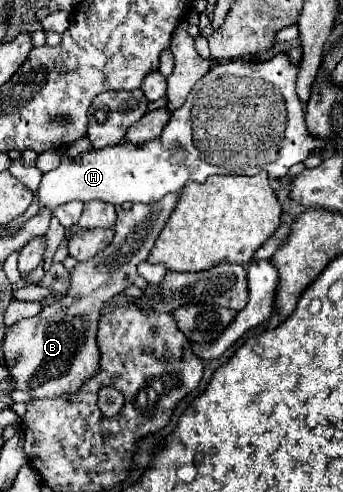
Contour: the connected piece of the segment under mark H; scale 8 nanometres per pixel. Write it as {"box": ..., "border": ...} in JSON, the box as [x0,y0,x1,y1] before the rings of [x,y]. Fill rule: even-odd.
{"box":[35,52,317,212],"border":[[[281,52],[273,56],[267,62],[247,62],[247,60],[227,60],[213,64],[213,68],[203,76],[195,86],[193,92],[187,96],[187,102],[175,110],[165,124],[159,138],[151,140],[143,146],[131,146],[131,144],[115,144],[109,148],[93,150],[89,154],[83,154],[77,160],[65,160],[59,168],[43,174],[41,184],[35,192],[39,200],[39,208],[49,208],[55,212],[59,206],[81,200],[101,200],[109,204],[123,204],[123,202],[143,202],[151,204],[161,200],[163,196],[171,192],[179,192],[185,182],[203,182],[211,174],[245,174],[253,176],[267,168],[271,162],[281,162],[281,176],[287,174],[287,170],[303,162],[311,152],[317,148],[317,140],[311,138],[311,134],[305,128],[305,114],[303,106],[299,104],[299,98],[295,94],[295,78],[297,78],[297,66],[289,62],[287,54]],[[199,96],[199,112],[195,112],[195,140],[193,140],[193,104]]]}

